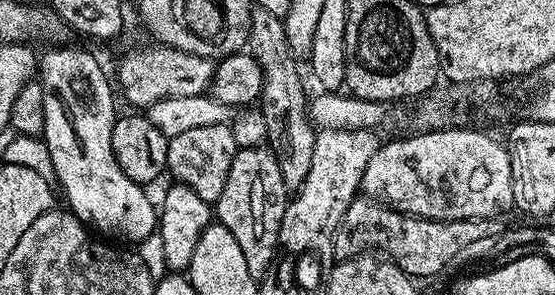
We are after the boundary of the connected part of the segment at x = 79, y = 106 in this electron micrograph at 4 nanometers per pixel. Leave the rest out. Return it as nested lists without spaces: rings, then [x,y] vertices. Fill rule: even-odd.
[[[59,49],[41,61],[41,84],[44,88],[45,127],[42,138],[47,141],[47,153],[51,156],[51,165],[67,192],[66,204],[84,225],[100,229],[103,233],[112,233],[115,237],[124,237],[136,242],[156,224],[157,209],[151,206],[147,193],[140,182],[129,179],[113,155],[111,140],[113,127],[117,120],[115,97],[111,94],[111,85],[99,66],[99,61],[83,49]]]

